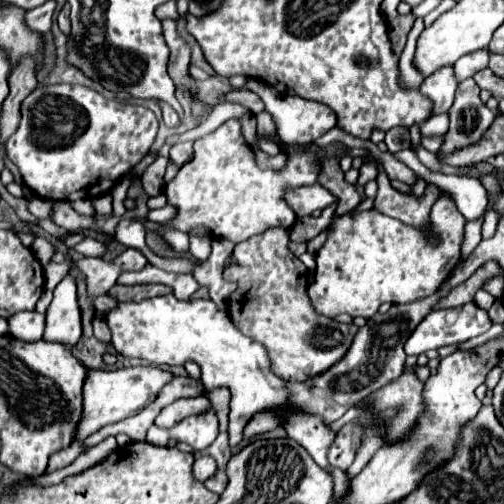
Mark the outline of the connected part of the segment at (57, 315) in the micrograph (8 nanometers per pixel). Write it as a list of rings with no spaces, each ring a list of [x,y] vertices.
[[[67,274],[55,288],[53,302],[47,308],[43,340],[75,346],[81,338],[81,312],[77,306],[75,278]]]

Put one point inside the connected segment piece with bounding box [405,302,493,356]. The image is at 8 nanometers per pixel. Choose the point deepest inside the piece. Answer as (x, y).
(446, 326)

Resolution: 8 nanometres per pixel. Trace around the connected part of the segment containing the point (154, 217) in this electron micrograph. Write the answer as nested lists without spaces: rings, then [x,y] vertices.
[[[166,205],[159,209],[150,210],[146,216],[148,220],[154,222],[166,222],[173,219],[177,214],[177,209],[173,206]]]

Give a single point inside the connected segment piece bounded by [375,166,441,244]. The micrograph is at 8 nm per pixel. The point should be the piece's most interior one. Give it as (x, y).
(412, 210)

